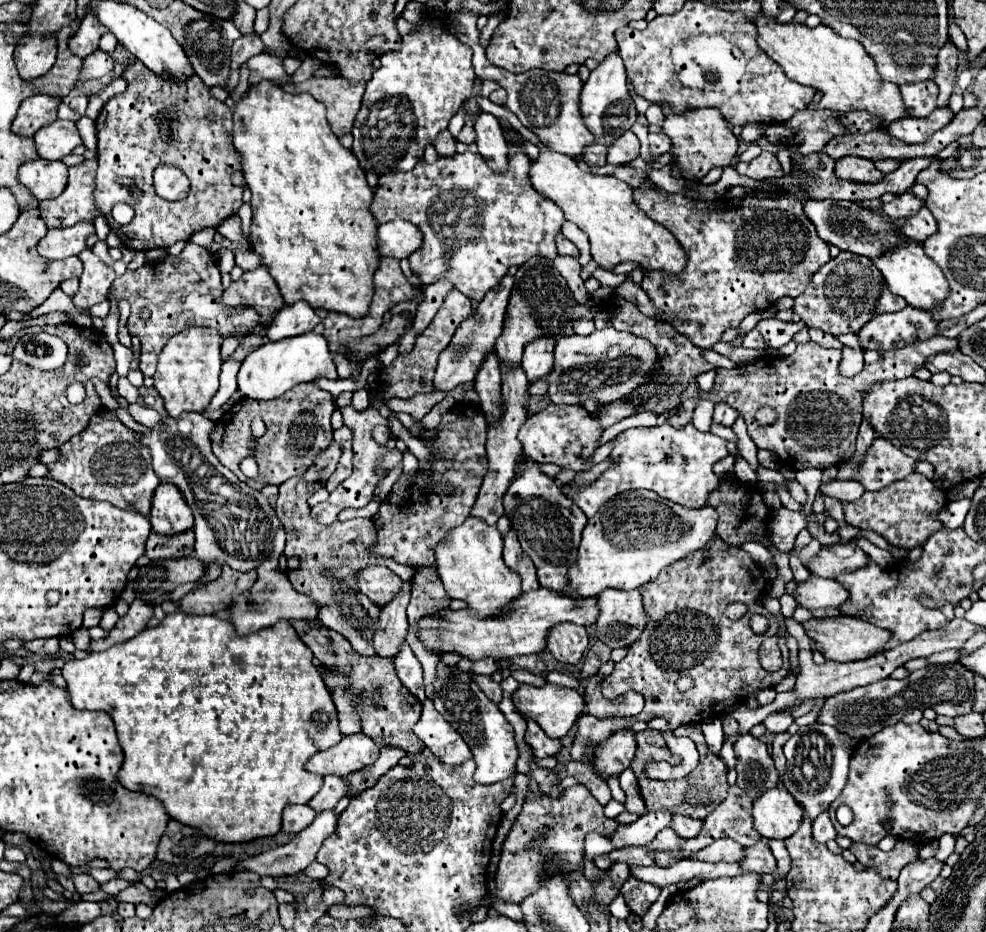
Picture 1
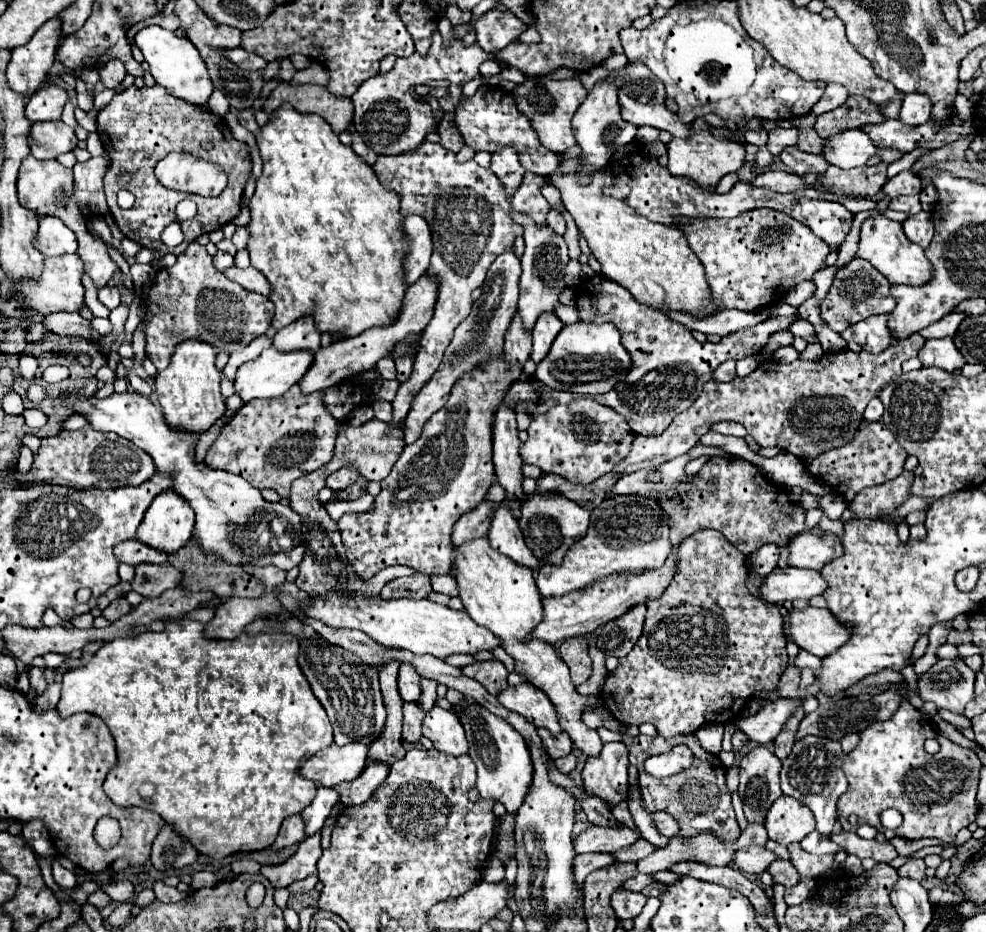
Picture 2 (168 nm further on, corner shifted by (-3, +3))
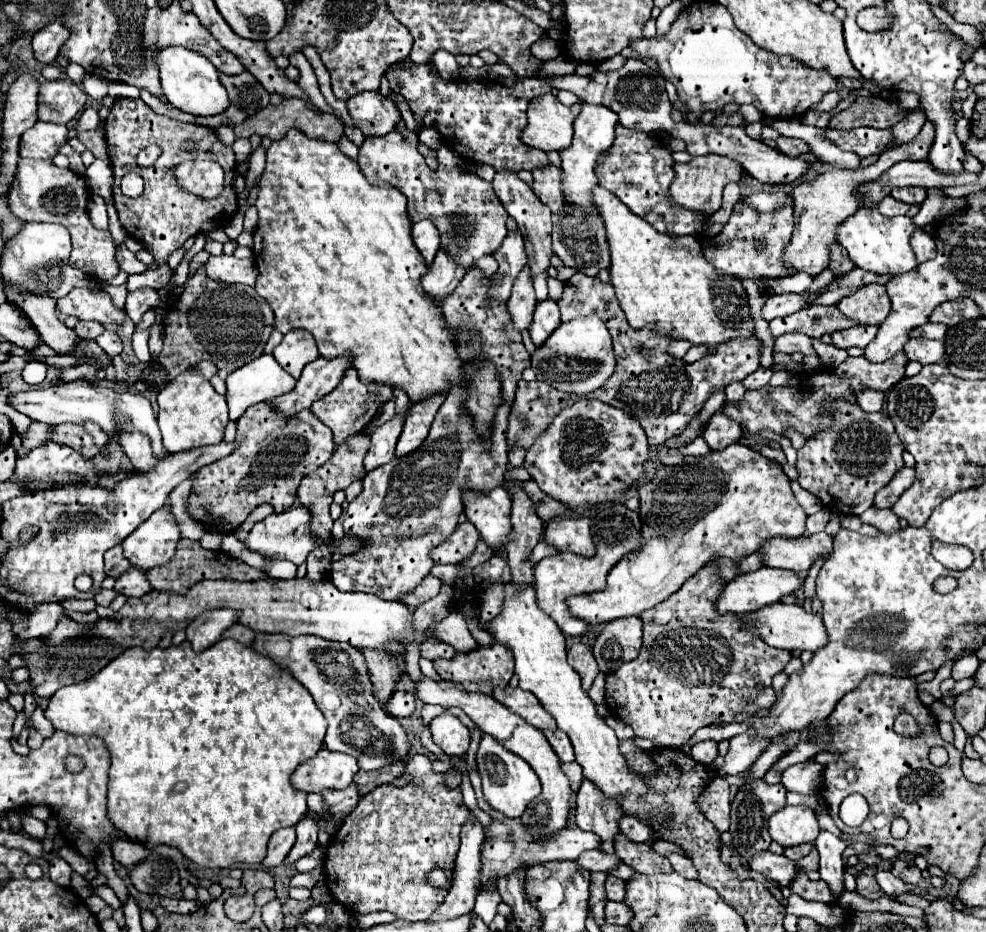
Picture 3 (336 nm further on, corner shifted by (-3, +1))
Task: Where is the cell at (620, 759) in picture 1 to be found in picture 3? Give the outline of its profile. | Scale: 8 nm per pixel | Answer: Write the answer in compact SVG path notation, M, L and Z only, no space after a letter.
M584 779L576 795L576 825L584 831L592 831L602 839L600 851L614 853L614 837L618 835L618 819L622 811L616 799L602 795L592 781Z

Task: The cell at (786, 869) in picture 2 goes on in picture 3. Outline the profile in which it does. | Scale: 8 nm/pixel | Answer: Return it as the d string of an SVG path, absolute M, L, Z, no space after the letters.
M800 871L796 875L790 889L792 889L792 893L796 893L802 899L808 899L808 901L820 901L820 903L830 903L832 901L832 893L830 893L828 885L822 879L820 881L810 881L804 871Z

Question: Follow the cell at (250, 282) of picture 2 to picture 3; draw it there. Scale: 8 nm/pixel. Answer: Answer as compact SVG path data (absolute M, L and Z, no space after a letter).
M218 255L206 261L204 265L206 275L210 279L218 279L224 283L244 283L244 285L252 285L256 283L256 267L254 267L254 259L236 259L234 255Z

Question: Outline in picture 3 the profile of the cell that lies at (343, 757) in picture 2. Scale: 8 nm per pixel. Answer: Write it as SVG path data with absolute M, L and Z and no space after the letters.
M320 749L314 757L296 767L296 771L290 777L290 783L294 789L306 793L320 793L322 789L348 787L356 773L358 763L354 757Z

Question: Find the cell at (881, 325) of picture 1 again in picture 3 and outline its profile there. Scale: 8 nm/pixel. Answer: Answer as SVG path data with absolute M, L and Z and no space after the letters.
M852 327L844 331L832 333L832 345L838 349L850 349L850 347L866 347L876 337L878 327Z

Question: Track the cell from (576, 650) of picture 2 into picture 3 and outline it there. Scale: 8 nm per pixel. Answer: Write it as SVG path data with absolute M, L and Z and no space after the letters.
M576 643L568 649L568 663L578 671L578 675L582 677L582 689L588 691L596 679L596 675L600 673L598 671L598 665L596 665L596 659L590 651L588 645L584 643Z

